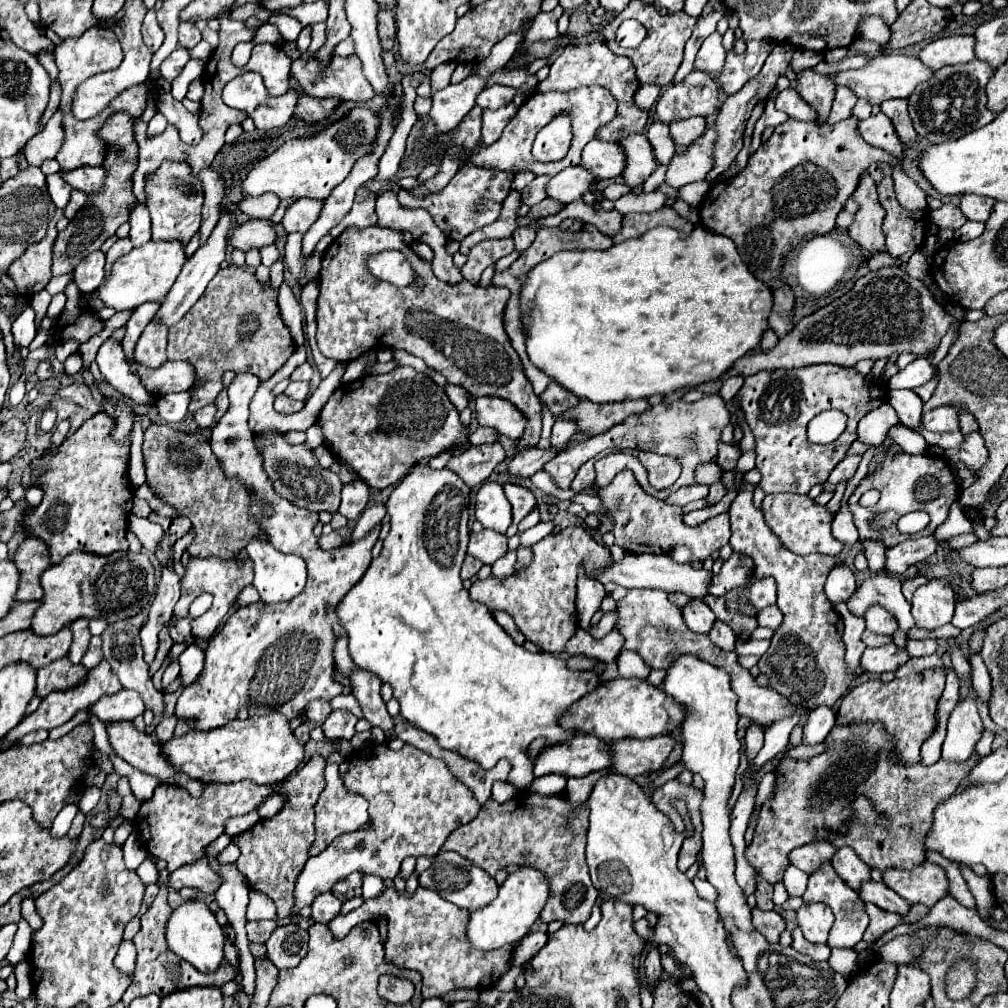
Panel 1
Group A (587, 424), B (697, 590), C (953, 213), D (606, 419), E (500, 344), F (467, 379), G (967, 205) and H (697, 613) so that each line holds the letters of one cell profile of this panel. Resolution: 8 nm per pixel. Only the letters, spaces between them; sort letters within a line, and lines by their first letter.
A D
B
C
E F
G
H

